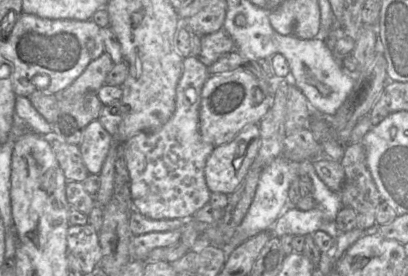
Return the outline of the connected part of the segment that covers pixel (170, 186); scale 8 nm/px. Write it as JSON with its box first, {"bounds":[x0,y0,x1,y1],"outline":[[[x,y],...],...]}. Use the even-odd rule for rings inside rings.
{"bounds":[125,56,215,220],"outline":[[[194,56],[184,58],[182,66],[182,74],[176,88],[175,111],[171,118],[160,129],[139,132],[125,143],[134,210],[153,220],[191,219],[198,210],[209,203],[211,196],[205,180],[205,166],[215,147],[205,142],[199,131],[201,92],[210,74],[208,67]]]}

